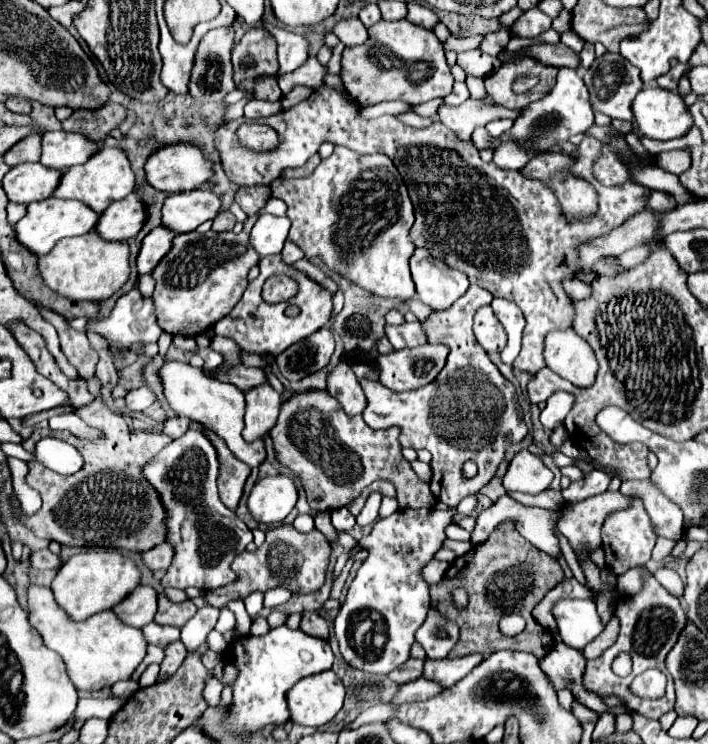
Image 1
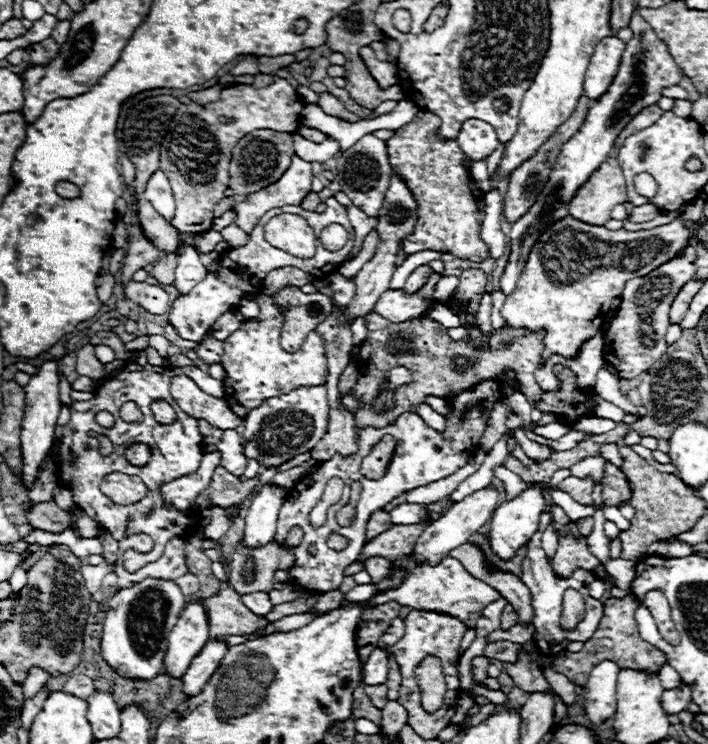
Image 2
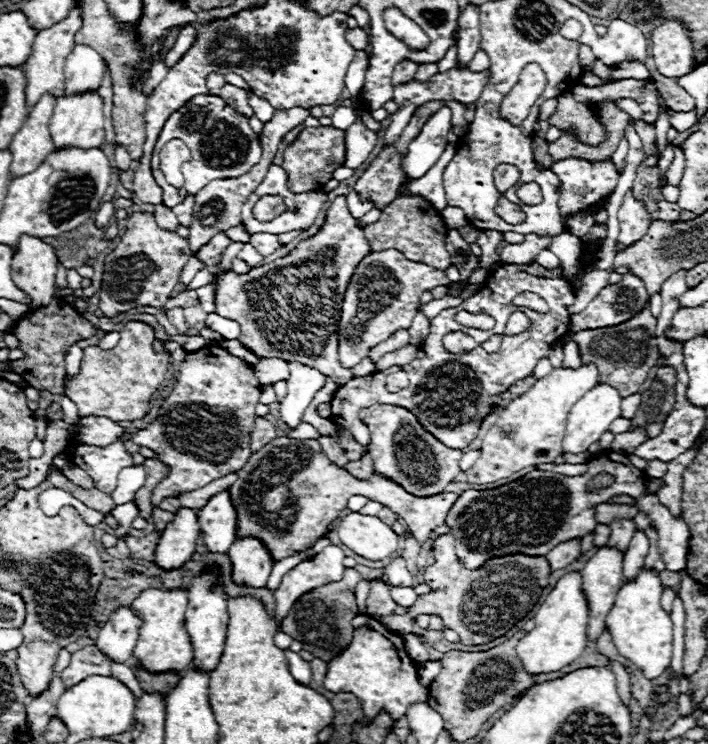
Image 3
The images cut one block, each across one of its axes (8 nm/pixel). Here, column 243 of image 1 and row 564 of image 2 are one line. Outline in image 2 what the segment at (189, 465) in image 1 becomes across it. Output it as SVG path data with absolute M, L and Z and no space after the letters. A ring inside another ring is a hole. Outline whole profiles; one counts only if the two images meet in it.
M538 530L532 540L526 542L526 558L522 562L522 582L530 588L530 596L532 596L532 606L534 606L534 626L536 626L536 634L534 634L534 640L536 640L536 646L540 648L542 654L560 654L568 642L586 642L590 636L594 636L598 624L600 624L600 618L602 618L602 612L604 612L604 604L596 598L592 598L588 594L588 586L592 580L596 580L596 574L592 574L590 570L584 570L584 568L578 568L574 570L574 574L570 578L558 578L552 570L552 562L548 560L548 556L544 554L544 548L542 548L542 530ZM566 588L576 588L580 590L580 594L584 596L586 600L586 612L584 612L584 618L578 622L578 626L574 630L564 630L562 624L560 624L560 618L562 618L562 594Z

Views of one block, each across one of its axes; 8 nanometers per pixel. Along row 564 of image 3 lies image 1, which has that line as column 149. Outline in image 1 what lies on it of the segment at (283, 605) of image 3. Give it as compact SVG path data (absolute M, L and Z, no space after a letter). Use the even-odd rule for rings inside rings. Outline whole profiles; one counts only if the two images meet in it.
M132 288L128 294L118 298L118 302L116 302L116 306L108 318L98 321L89 320L86 332L98 333L103 336L108 342L109 350L116 353L130 350L130 346L134 342L144 342L144 340L146 342L158 342L162 328L156 322L152 298L146 298L140 294L138 288Z

